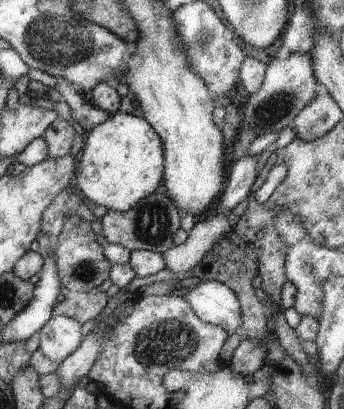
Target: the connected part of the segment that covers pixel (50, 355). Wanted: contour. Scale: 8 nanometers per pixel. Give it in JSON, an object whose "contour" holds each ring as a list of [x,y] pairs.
{"contour":[[[52,316],[50,322],[38,332],[40,352],[52,362],[64,362],[82,342],[80,322],[66,316]]]}

